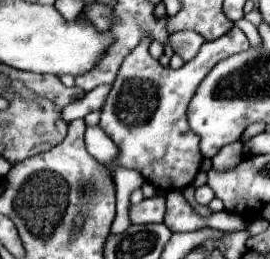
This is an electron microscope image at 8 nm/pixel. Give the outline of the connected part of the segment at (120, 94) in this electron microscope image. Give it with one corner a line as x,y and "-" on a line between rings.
234,27
220,39
206,41
190,63
174,71
170,67
162,67
154,57
150,57
150,41
152,37
144,35
138,47
124,59
120,75
112,85
106,105
102,107
100,127
120,147
120,163
124,163
124,167
140,171
144,179
150,177
150,183
156,183
156,187
162,191
176,191
194,181
202,163
198,149
200,139
186,123
186,107
192,93
196,93
202,79
218,61
246,51
250,43
246,35

